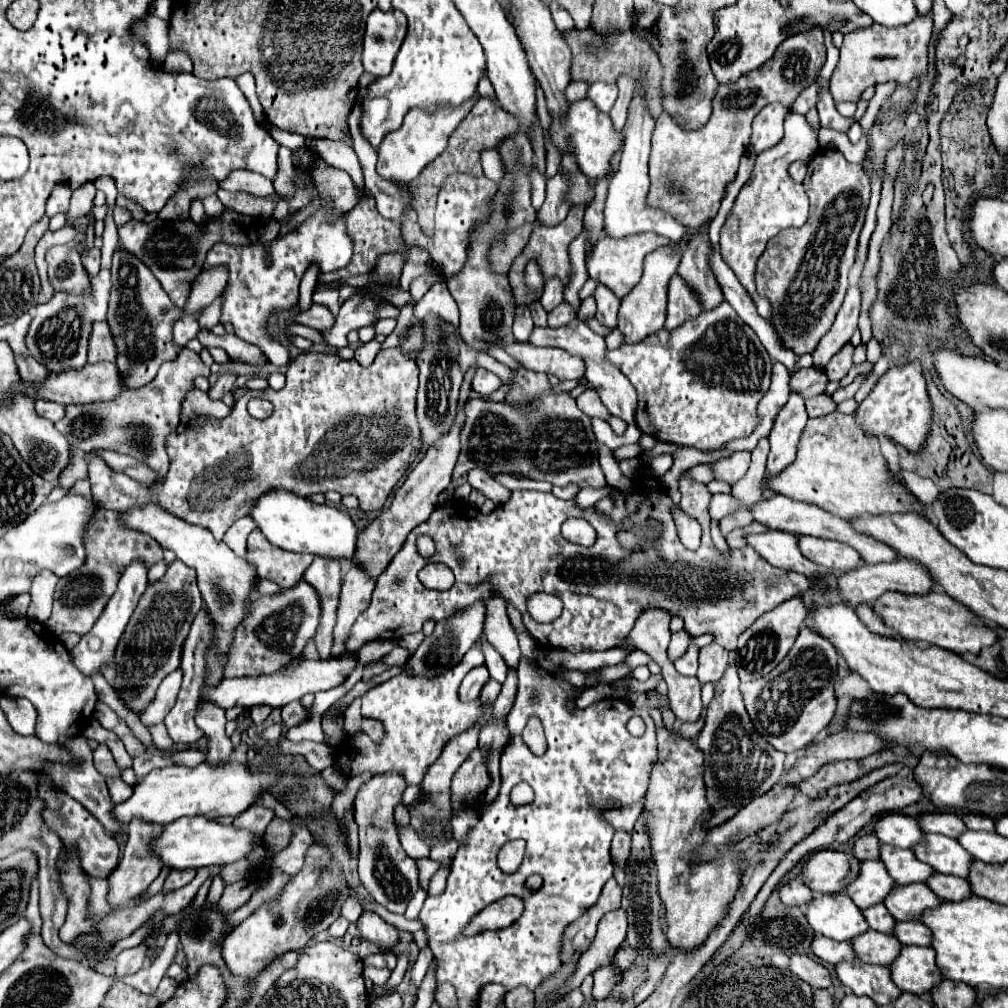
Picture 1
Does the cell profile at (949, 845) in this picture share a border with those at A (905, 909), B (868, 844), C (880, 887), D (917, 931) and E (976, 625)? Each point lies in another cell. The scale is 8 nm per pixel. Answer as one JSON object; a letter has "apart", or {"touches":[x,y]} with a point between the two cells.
{"A":"apart","B":"apart","C":"apart","D":"apart","E":"apart"}

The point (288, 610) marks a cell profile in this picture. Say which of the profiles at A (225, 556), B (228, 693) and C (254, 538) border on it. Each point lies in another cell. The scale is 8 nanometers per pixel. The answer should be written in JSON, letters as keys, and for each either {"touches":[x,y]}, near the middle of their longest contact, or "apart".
{"A":{"touches":[233,633]},"B":{"touches":[256,675]},"C":{"touches":[292,584]}}

